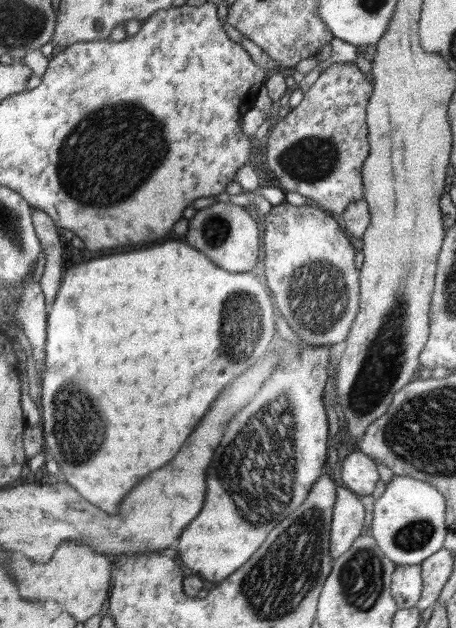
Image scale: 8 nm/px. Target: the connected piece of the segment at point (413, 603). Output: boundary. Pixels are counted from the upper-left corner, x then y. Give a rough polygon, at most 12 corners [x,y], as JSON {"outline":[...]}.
{"outline":[[396,565],[390,586],[398,609],[416,607],[420,565]]}

